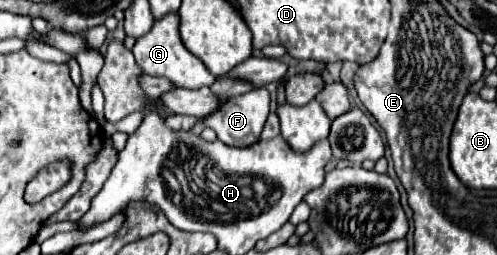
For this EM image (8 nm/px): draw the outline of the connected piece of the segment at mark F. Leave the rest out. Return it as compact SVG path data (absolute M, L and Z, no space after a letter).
M256 87L244 95L226 99L210 117L198 119L204 127L216 131L218 139L232 147L248 147L258 139L270 113L270 93Z

